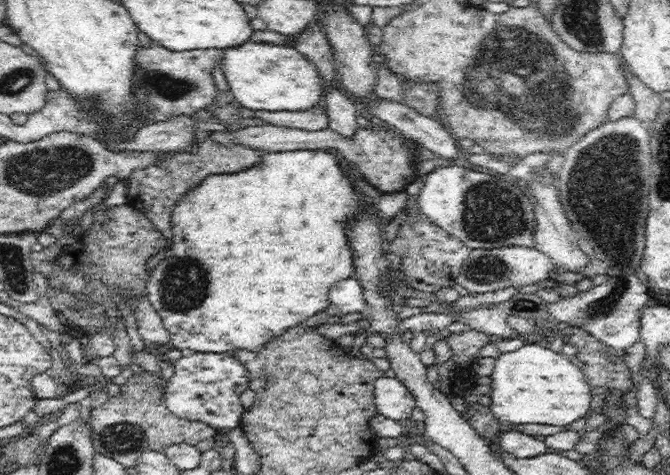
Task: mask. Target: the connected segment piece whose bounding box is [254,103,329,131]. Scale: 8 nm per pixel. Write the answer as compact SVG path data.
M318 104L302 111L255 111L255 117L268 124L282 128L296 128L306 131L318 131L329 127L327 111L323 104Z

